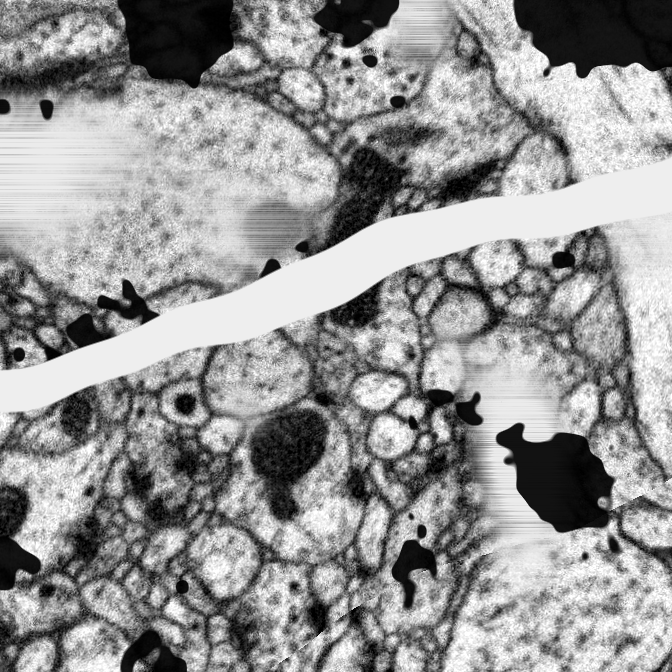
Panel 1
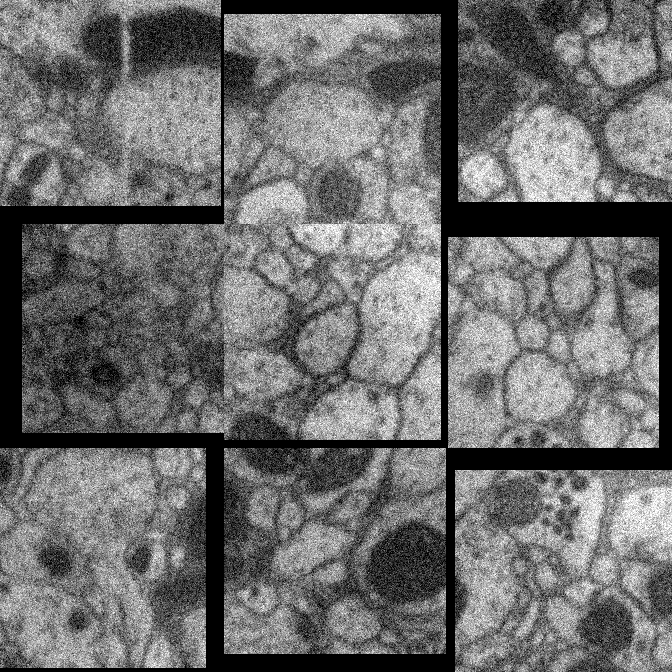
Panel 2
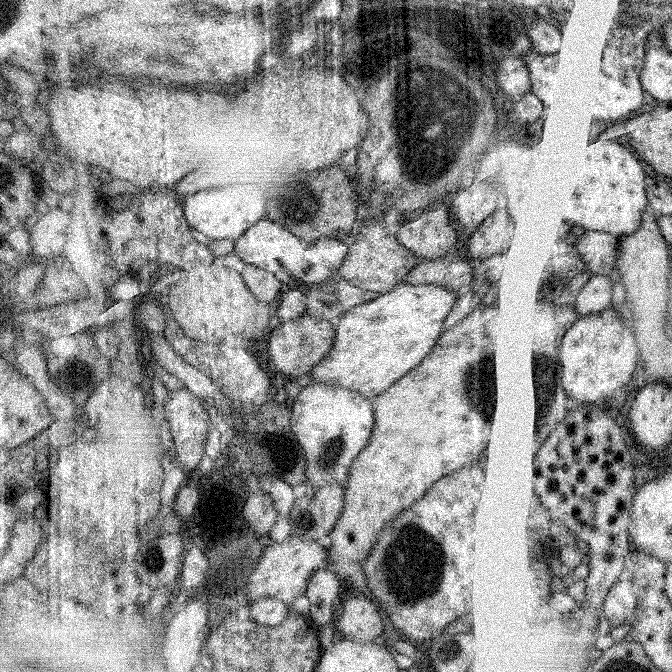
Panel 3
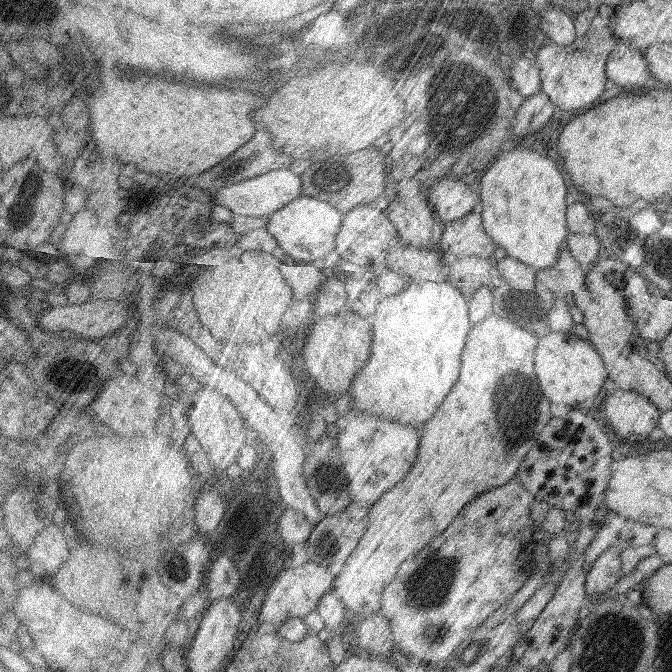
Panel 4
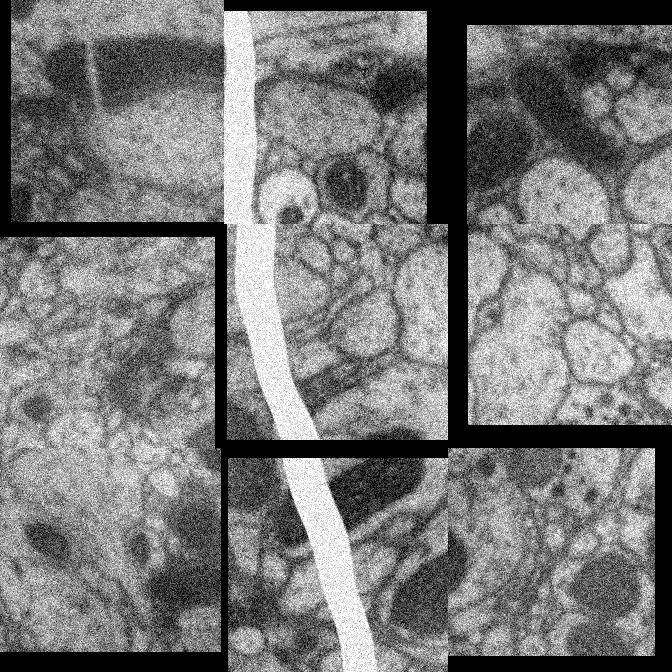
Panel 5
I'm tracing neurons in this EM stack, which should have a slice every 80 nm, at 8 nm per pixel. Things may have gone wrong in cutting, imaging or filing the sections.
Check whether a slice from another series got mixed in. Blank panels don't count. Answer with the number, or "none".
1

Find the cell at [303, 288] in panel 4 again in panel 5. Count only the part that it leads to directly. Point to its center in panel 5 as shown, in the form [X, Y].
[317, 253]

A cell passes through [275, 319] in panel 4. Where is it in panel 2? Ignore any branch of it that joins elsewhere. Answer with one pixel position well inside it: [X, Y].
[227, 303]

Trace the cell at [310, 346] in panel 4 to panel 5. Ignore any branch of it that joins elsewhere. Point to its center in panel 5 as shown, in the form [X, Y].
[367, 328]

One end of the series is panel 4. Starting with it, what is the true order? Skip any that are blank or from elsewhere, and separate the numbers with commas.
4, 3, 2, 5

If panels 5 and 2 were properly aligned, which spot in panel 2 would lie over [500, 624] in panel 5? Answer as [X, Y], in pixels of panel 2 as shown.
[499, 661]

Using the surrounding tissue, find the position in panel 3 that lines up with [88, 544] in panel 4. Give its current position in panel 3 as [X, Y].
[65, 539]

